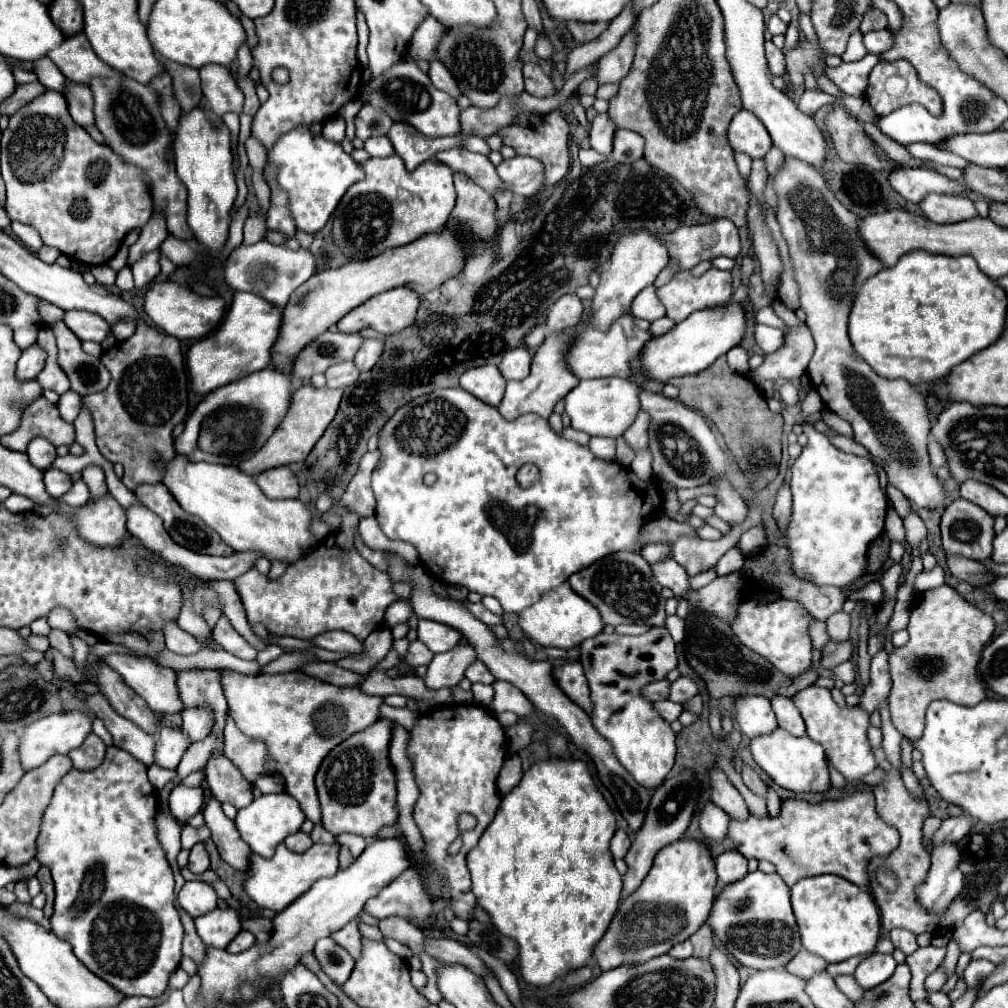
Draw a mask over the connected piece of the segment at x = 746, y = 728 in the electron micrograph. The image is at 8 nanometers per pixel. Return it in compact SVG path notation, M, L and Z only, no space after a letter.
M738 696L734 704L734 720L748 738L772 734L778 728L778 720L770 708L770 700L764 696Z

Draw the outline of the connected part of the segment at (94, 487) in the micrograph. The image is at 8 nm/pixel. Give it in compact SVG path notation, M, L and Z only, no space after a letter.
M86 466L82 470L82 480L88 484L92 496L100 496L106 492L106 482L104 482L104 472L100 466Z

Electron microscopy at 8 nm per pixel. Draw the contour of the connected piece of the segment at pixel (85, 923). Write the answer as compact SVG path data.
M110 746L96 770L70 770L56 786L38 836L36 858L50 868L56 886L52 932L72 946L76 958L90 972L126 996L158 998L182 958L184 926L174 904L174 874L156 838L156 808L156 792L148 782L146 766L128 752Z

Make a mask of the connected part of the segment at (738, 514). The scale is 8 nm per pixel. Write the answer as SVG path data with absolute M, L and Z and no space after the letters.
M720 480L720 482L716 482L716 486L718 486L718 492L716 492L718 504L714 506L716 516L722 518L730 526L742 524L750 510L748 504L730 488L728 480Z

